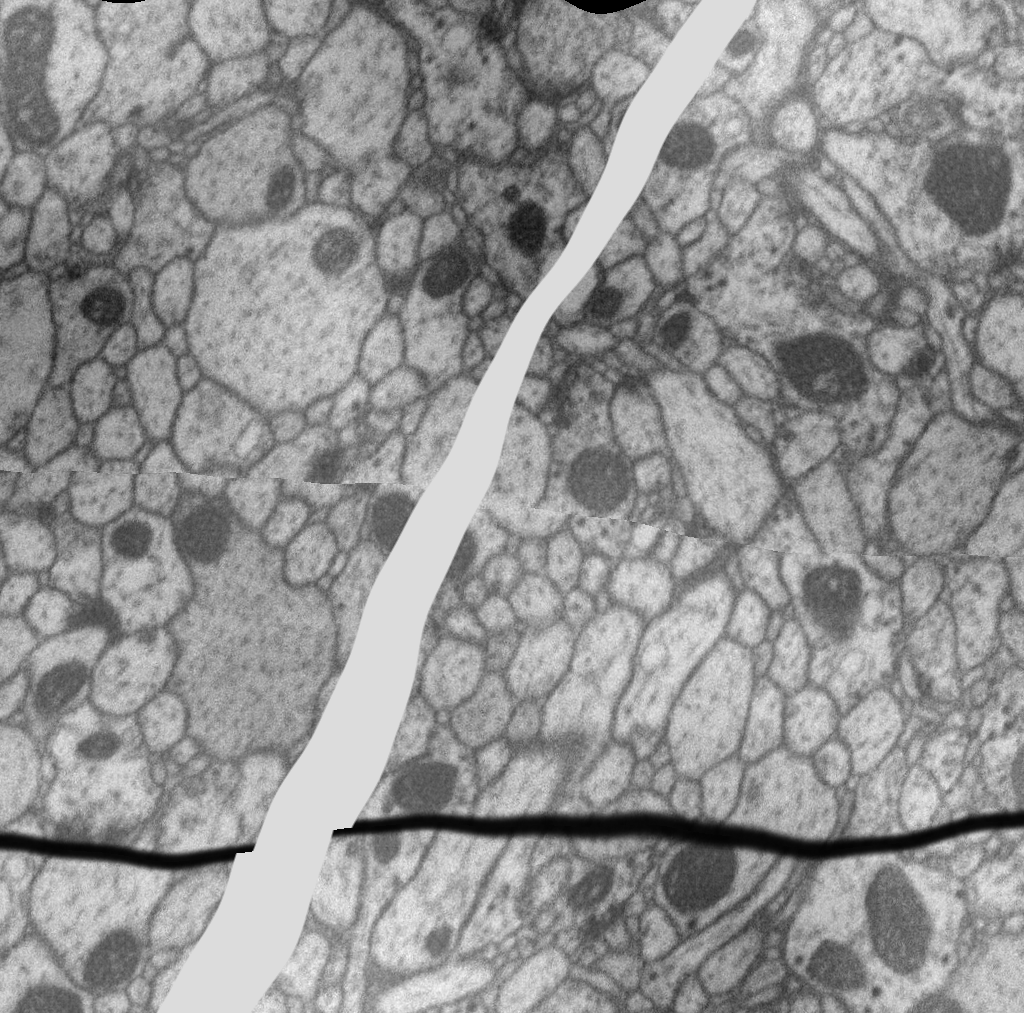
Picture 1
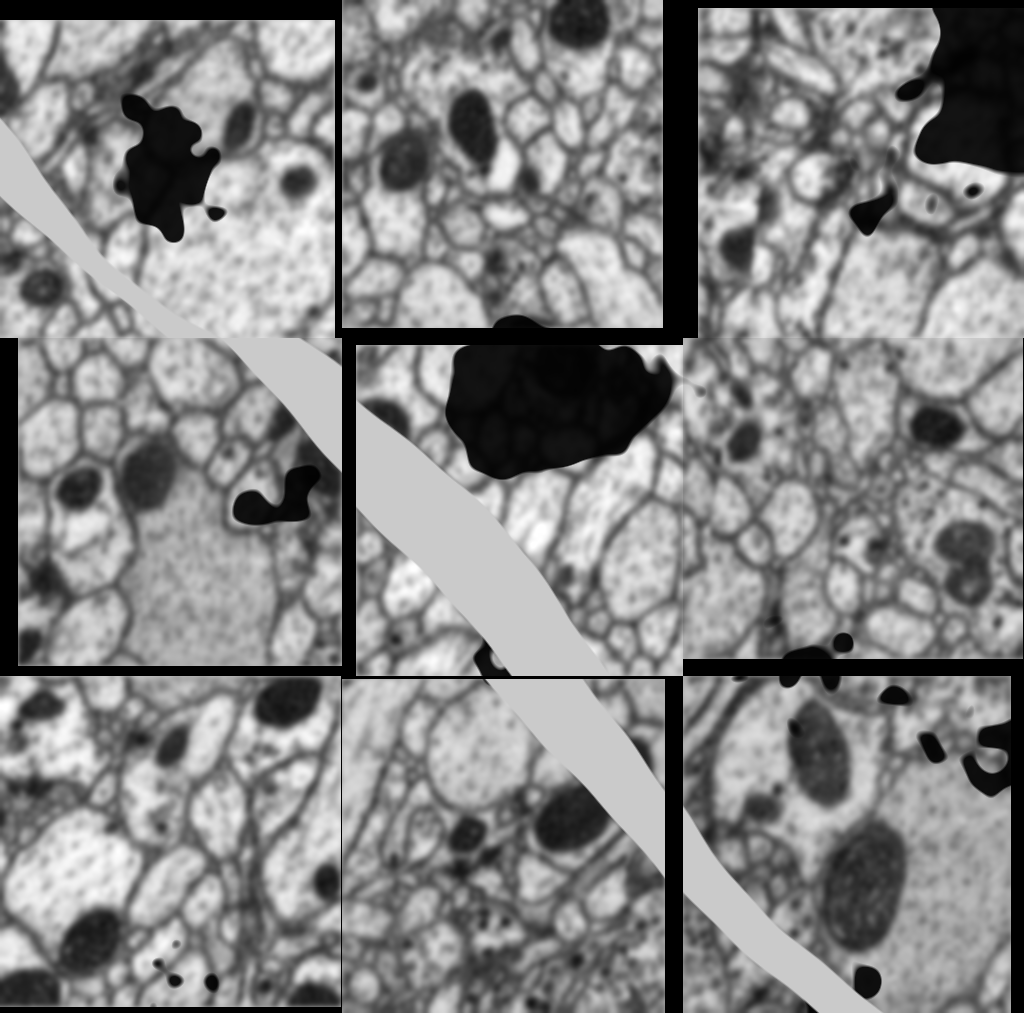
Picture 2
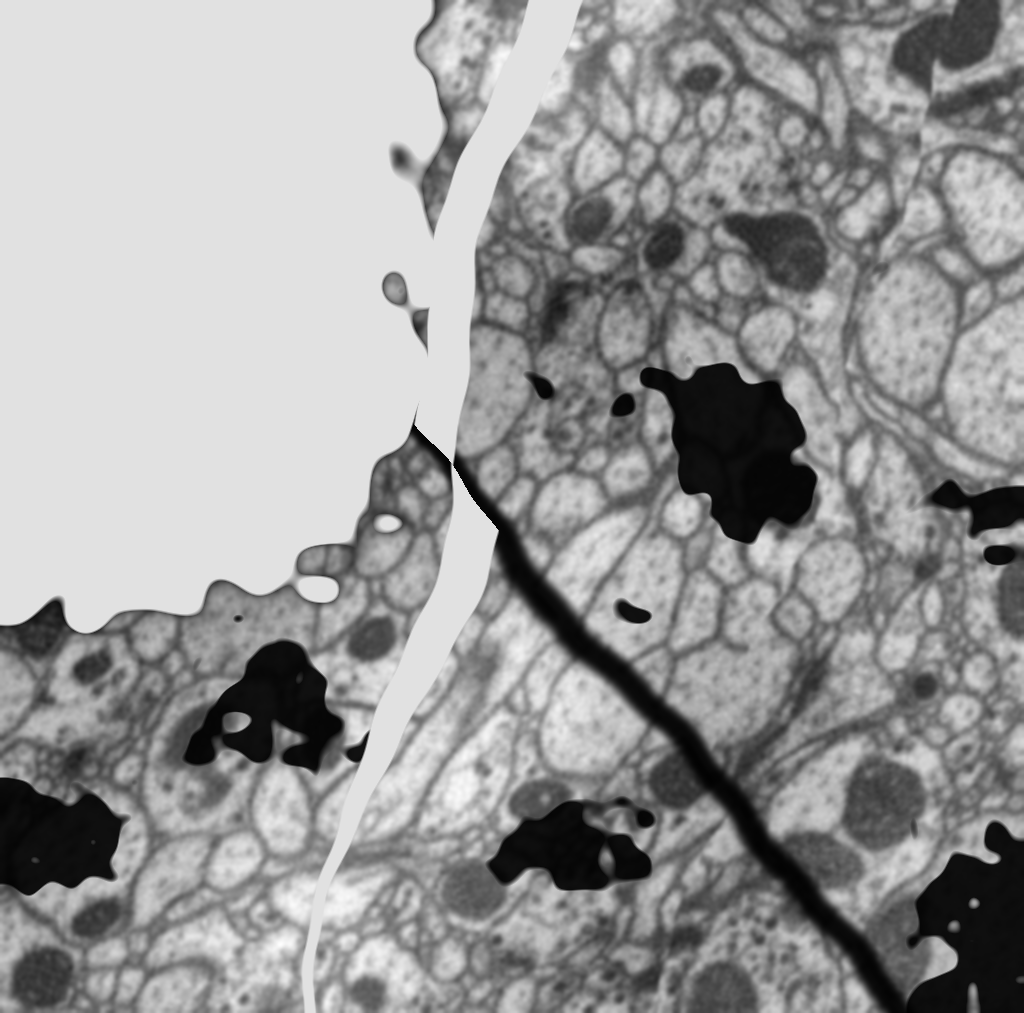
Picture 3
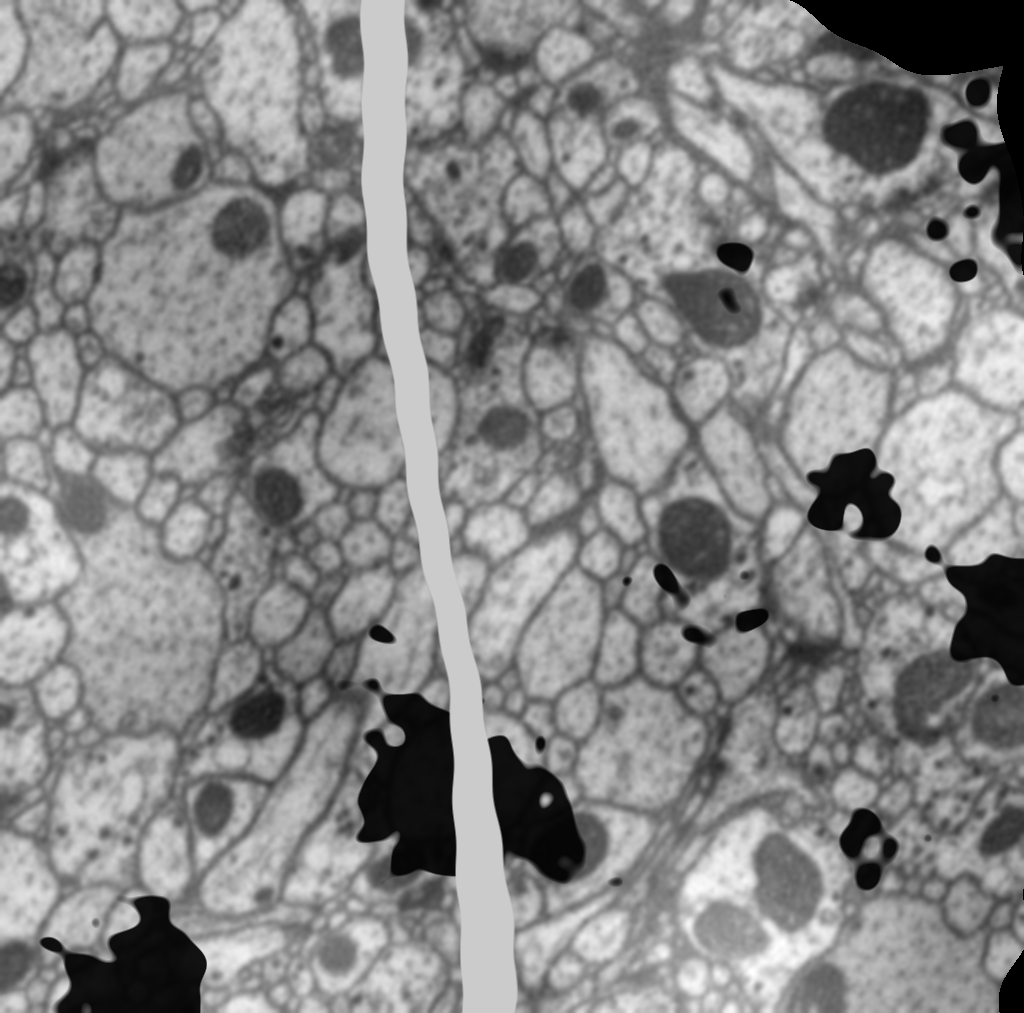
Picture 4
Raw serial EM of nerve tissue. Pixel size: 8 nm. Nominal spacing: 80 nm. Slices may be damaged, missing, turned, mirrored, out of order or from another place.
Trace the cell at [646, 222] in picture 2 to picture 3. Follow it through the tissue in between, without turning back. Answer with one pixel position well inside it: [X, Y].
[737, 278]

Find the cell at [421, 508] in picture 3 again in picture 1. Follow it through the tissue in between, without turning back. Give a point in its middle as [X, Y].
[462, 624]

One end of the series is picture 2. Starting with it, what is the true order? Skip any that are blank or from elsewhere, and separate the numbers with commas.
2, 1, 4, 3

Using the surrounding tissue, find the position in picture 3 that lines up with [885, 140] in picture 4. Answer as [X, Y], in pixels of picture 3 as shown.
[957, 41]

